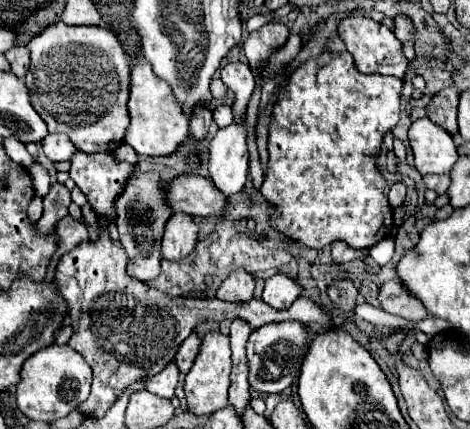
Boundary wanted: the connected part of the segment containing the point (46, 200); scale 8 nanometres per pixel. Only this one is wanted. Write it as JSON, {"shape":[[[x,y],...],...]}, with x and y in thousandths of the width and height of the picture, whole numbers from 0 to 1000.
{"shape":[[[117,422],[104,450],[91,459],[91,478],[96,478],[91,506],[74,520],[74,529],[87,543],[109,543],[117,534],[117,520],[143,501],[143,483],[151,478],[151,445]]]}

